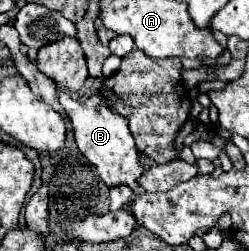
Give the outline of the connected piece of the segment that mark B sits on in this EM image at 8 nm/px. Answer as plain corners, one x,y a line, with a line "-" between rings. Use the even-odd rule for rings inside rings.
63,93
63,97
59,97
59,101
69,115
81,155
97,169
103,183
107,187
129,185
139,195
141,187
139,187
137,179
145,173
145,169
139,163
139,151
137,151
135,139
127,127
127,119
121,117
119,113
113,113
111,109
107,109
105,101
99,95
93,95
87,103
79,103
71,95

